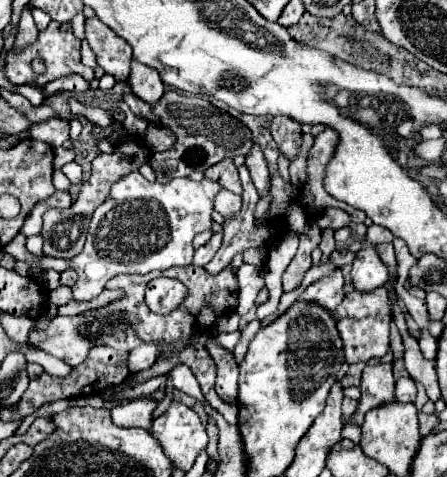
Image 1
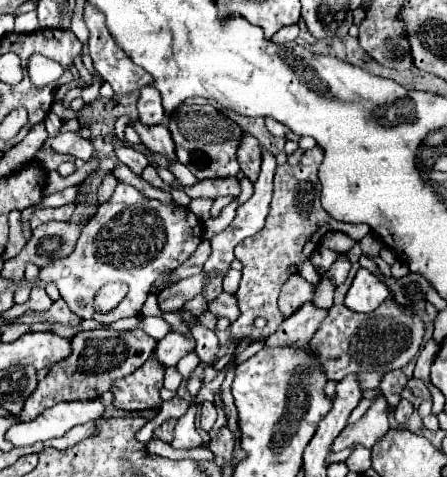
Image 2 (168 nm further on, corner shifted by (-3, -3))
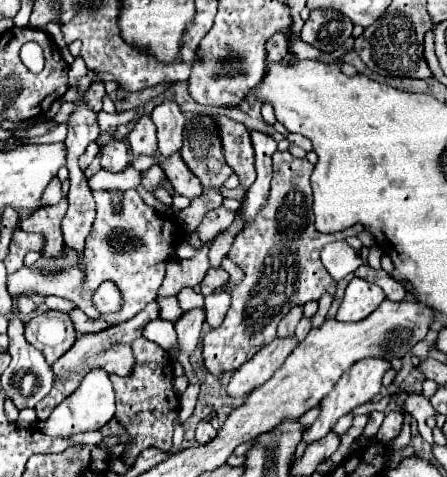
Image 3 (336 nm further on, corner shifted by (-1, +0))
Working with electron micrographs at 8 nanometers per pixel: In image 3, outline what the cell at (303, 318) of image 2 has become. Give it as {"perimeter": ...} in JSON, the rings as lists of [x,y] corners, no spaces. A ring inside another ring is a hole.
{"perimeter":[[[295,336],[289,338],[275,338],[271,344],[261,348],[249,362],[245,362],[229,380],[227,394],[233,400],[241,400],[251,394],[259,384],[265,384],[275,370],[279,370],[285,358],[295,348]]]}

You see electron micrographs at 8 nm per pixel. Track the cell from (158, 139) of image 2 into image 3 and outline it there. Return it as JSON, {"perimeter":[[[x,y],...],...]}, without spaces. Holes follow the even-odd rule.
{"perimeter":[[[155,152],[155,158],[161,160],[161,168],[163,168],[165,176],[169,178],[169,182],[173,184],[177,194],[187,196],[189,200],[191,198],[195,200],[199,194],[203,194],[203,186],[199,184],[199,178],[185,166],[185,162],[181,160],[181,154],[173,154],[167,160],[159,152]]]}

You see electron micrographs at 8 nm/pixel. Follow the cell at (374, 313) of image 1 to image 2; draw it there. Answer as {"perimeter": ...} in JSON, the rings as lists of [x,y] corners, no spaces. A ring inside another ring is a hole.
{"perimeter":[[[391,299],[381,303],[377,311],[369,315],[355,315],[345,305],[333,305],[319,331],[309,341],[311,351],[321,357],[327,377],[341,381],[347,373],[361,371],[393,371],[405,367],[419,351],[423,339],[423,323],[417,315],[403,313]]]}

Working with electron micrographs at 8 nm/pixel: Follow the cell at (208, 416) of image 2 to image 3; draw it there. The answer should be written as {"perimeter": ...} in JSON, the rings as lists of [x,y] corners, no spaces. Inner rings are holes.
{"perimeter":[[[201,420],[199,422],[199,426],[197,426],[197,432],[195,432],[195,440],[197,440],[197,444],[209,444],[213,438],[217,436],[217,432],[213,430],[213,426],[209,424],[209,422],[205,422],[205,420]]]}

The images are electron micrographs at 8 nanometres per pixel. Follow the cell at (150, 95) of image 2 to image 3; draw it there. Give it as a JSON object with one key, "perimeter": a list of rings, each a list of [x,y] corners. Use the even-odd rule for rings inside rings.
{"perimeter":[[[141,116],[135,122],[135,128],[129,134],[129,146],[133,150],[133,156],[153,156],[157,150],[157,136],[155,136],[155,124],[149,116]]]}

